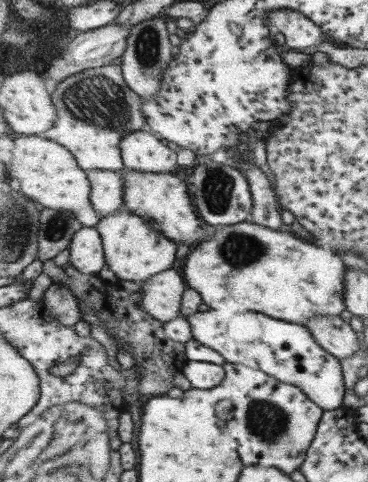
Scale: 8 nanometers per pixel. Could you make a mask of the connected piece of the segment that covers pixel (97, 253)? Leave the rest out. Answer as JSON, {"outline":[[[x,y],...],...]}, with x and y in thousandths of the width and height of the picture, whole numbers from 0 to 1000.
{"outline":[[[223,471],[196,494],[190,546],[215,564],[266,571],[288,546],[285,502],[264,471]]]}

